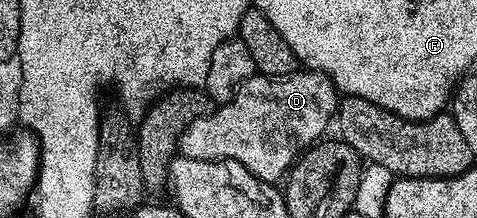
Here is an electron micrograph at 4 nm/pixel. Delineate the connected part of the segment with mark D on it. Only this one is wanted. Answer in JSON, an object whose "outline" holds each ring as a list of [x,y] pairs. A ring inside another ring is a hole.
{"outline":[[[296,71],[288,75],[288,77],[264,77],[262,75],[256,75],[244,83],[235,94],[234,99],[227,105],[220,105],[216,108],[214,113],[199,117],[185,130],[182,135],[179,136],[178,152],[182,156],[189,159],[205,159],[206,161],[236,161],[246,167],[253,175],[257,175],[257,179],[268,183],[279,183],[284,180],[285,174],[294,166],[297,158],[300,156],[301,151],[306,150],[312,143],[318,142],[320,138],[324,136],[323,133],[327,128],[332,128],[333,118],[336,116],[339,102],[341,100],[341,94],[336,89],[333,82],[327,78],[324,73],[316,73],[314,71]]]}

